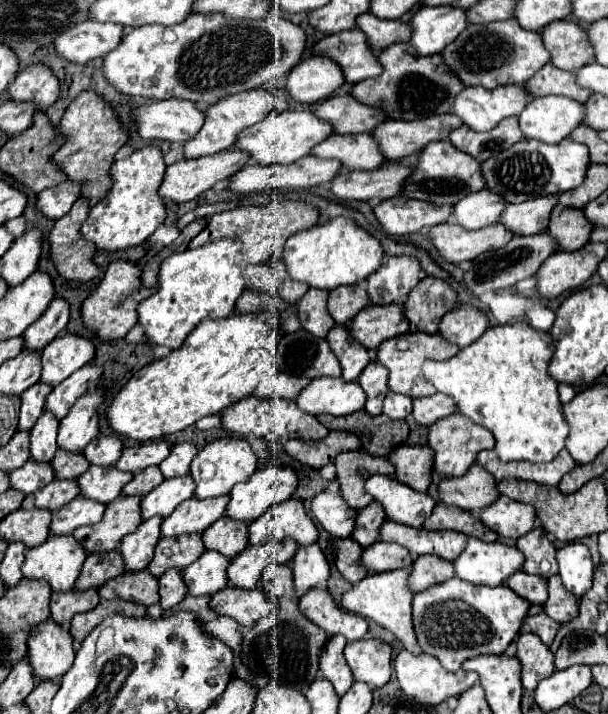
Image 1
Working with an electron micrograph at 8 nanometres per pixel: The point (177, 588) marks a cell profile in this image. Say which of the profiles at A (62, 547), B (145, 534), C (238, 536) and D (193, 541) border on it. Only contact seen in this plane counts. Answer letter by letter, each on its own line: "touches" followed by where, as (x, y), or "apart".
A: apart
B: apart
C: apart
D: touches (168, 569)

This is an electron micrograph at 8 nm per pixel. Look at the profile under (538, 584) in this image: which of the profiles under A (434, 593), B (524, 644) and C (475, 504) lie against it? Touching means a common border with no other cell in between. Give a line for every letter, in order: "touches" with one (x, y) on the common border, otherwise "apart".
A: touches (517, 594)
B: apart
C: apart

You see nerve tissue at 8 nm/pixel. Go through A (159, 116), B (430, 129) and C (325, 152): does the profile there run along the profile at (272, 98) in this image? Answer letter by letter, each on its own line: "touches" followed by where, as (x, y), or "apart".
A: touches (200, 128)
B: apart
C: apart

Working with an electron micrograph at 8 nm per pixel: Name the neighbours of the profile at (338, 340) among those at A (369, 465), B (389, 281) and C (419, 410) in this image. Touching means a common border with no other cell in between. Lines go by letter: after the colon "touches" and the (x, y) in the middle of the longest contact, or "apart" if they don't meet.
A: apart
B: apart
C: apart

